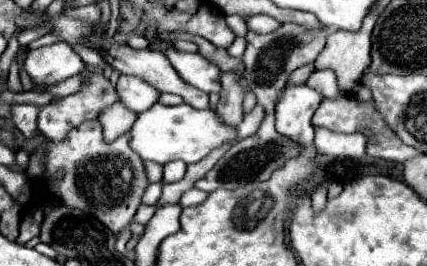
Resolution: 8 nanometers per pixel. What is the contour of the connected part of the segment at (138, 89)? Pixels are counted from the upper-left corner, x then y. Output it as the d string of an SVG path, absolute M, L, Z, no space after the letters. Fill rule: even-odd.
M121 75L117 81L117 93L119 101L123 101L123 105L127 105L127 109L135 113L147 111L157 103L159 97L159 91L155 87L135 75Z

